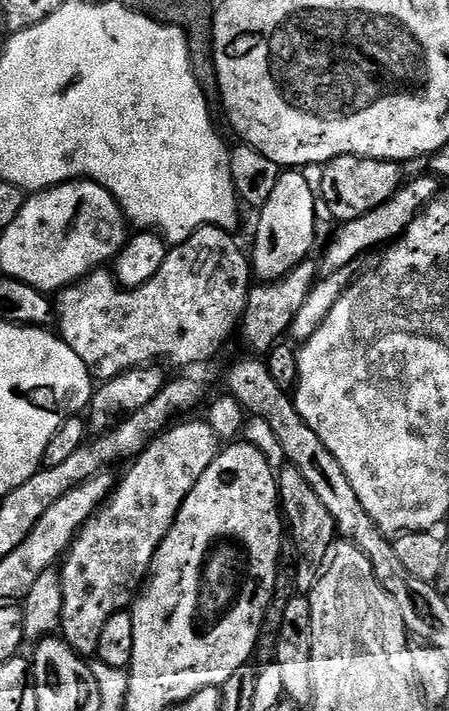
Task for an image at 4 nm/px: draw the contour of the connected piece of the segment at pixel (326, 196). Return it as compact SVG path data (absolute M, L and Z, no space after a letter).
M339 156L328 164L323 165L322 186L318 195L319 199L326 202L330 208L333 221L343 222L362 218L362 214L370 214L370 210L378 210L382 202L394 198L394 194L406 183L406 175L399 163L395 160L379 160L378 158L366 158L365 156Z

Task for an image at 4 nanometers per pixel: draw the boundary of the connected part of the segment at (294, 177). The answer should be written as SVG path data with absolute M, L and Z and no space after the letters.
M300 170L281 171L273 193L259 208L256 220L256 237L250 248L250 263L255 279L260 282L282 280L290 270L313 255L312 247L316 244L318 221L315 206L318 196L310 190L309 183Z

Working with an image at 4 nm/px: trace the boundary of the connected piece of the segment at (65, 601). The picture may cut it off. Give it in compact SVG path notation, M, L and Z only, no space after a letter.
M203 419L188 420L185 424L180 423L181 422L173 423L167 430L161 432L139 456L131 461L130 467L132 467L132 469L125 474L124 480L122 476L122 479L117 483L112 495L108 497L99 513L90 517L90 519L84 523L84 527L76 533L76 538L72 541L71 548L69 548L62 557L62 563L59 565L58 571L60 573L61 590L64 597L62 598L62 610L58 632L64 641L74 649L79 656L85 658L95 657L96 651L98 650L98 638L102 638L102 629L106 627L106 622L110 618L114 618L114 614L125 611L125 609L135 601L138 595L138 589L145 583L146 577L151 569L152 559L158 550L158 546L164 541L166 534L174 526L178 510L182 510L182 502L186 502L186 498L190 494L190 490L194 490L198 478L202 478L202 474L206 474L208 467L216 461L217 456L219 456L222 451L222 441L216 437L214 430L210 430L210 426Z

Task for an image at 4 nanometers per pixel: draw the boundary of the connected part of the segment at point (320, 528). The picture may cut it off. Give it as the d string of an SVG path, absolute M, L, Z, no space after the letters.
M284 466L278 472L278 491L283 519L286 521L290 541L297 548L297 593L311 593L312 587L319 580L324 571L332 551L332 545L337 543L338 533L334 518L330 518L330 510L322 506L318 494L314 494L312 487L302 478L302 473L290 466Z

